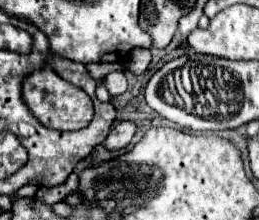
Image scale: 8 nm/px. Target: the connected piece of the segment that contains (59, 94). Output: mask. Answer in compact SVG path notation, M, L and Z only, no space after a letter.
M51 67L31 69L23 79L23 103L29 107L31 115L49 129L59 131L75 131L89 125L93 117L93 101L89 101L87 93L79 87L63 81Z

